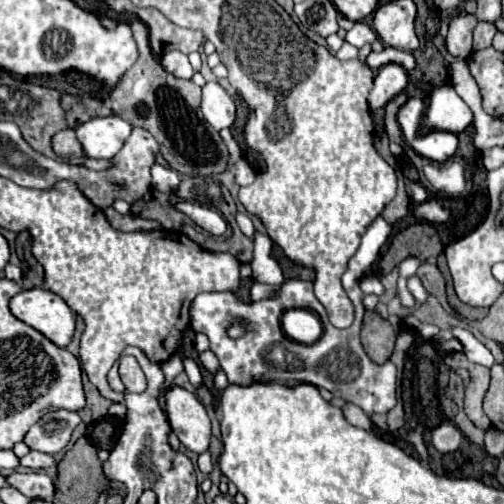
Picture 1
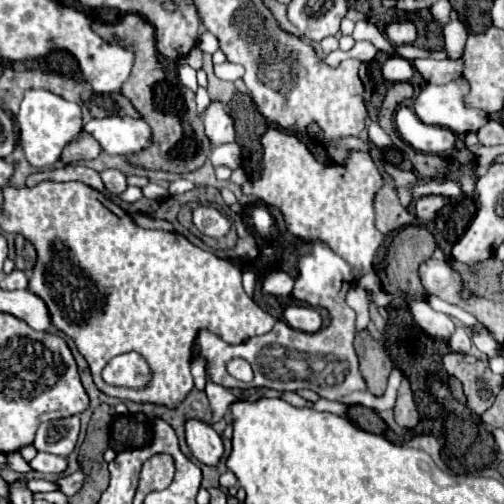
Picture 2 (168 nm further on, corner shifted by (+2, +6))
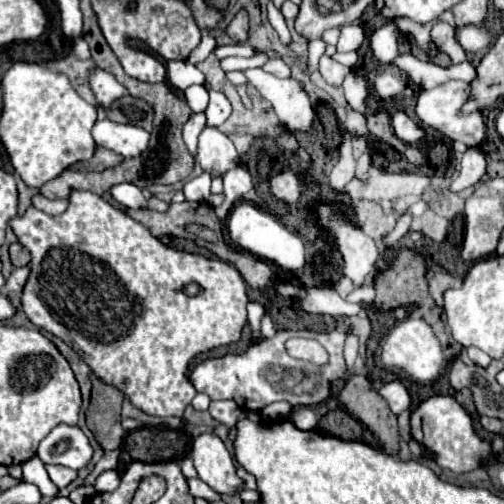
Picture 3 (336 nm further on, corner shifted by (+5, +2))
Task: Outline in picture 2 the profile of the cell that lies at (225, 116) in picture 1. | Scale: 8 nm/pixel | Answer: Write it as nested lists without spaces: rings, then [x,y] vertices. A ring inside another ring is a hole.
[[[212,103],[206,109],[202,121],[204,121],[204,133],[210,139],[212,147],[234,143],[234,121],[222,103]]]

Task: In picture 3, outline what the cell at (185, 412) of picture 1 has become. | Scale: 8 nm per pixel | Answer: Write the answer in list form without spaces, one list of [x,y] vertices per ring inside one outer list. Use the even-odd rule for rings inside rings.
[[[199,433],[191,445],[193,465],[199,479],[217,493],[235,493],[241,479],[235,475],[235,463],[223,441],[215,433]]]

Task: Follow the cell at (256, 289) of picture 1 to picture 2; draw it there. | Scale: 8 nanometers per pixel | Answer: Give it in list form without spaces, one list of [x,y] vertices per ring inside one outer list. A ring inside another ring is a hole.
[[[272,271],[266,275],[262,289],[270,295],[290,295],[294,289],[294,279],[282,271]]]

